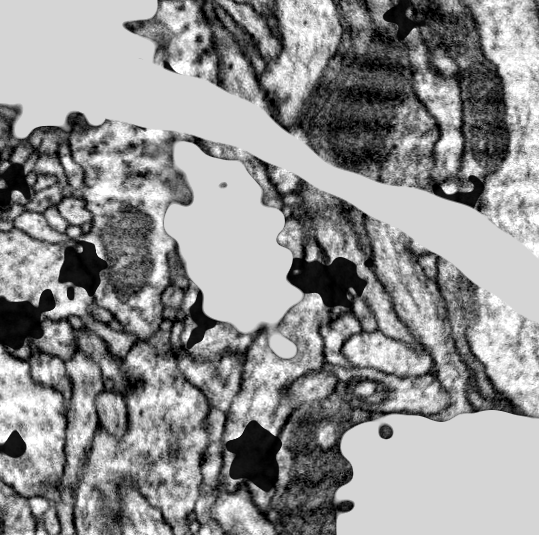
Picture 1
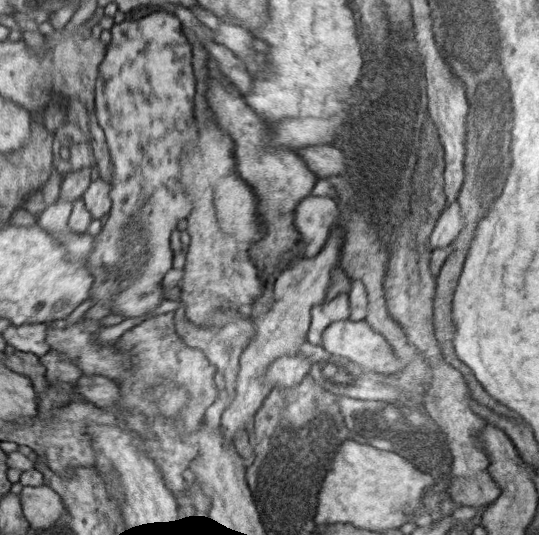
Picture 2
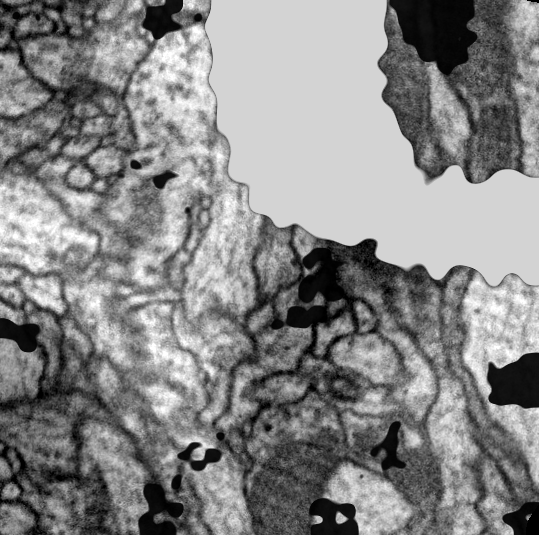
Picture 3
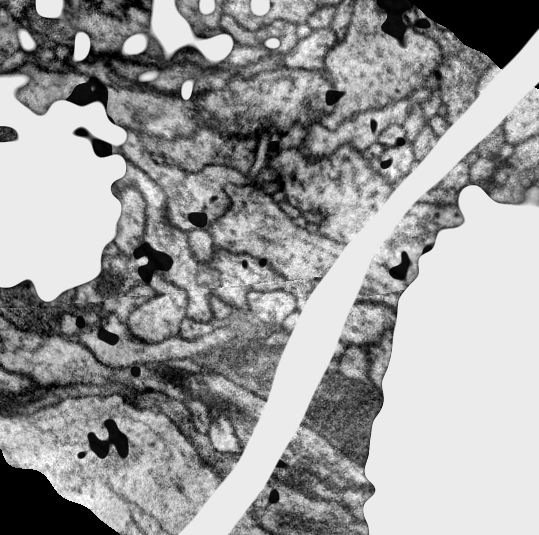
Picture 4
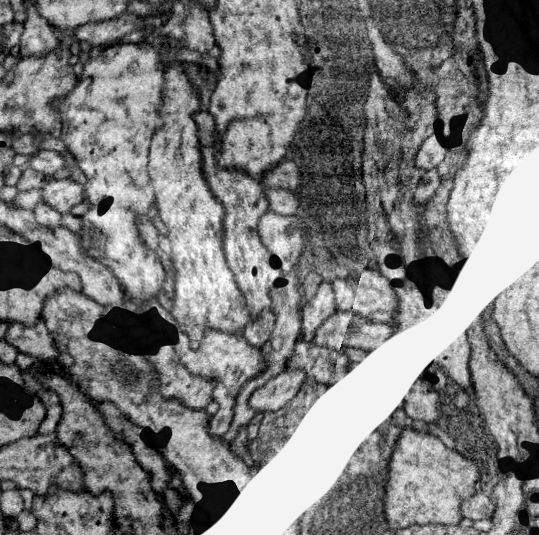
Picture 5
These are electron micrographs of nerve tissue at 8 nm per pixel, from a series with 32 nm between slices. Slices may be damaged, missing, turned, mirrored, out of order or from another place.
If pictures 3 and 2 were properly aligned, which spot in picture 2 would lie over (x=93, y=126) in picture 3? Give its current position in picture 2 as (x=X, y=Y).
(x=81, y=155)

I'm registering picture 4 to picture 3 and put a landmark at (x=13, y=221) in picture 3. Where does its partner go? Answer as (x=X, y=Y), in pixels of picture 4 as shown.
(x=383, y=59)

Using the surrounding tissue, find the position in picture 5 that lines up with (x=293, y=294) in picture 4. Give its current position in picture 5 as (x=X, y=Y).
(x=256, y=225)

